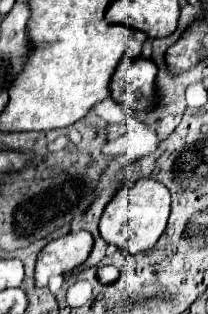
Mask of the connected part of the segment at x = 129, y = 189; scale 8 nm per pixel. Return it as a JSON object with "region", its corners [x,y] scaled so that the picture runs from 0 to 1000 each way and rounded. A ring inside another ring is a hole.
{"region":[[[663,573],[663,580],[615,580],[567,605],[567,618],[519,643],[490,701],[481,701],[481,752],[519,771],[548,777],[625,809],[673,809],[750,783],[760,758],[798,732],[817,682],[817,605],[788,599],[750,573]]]}

